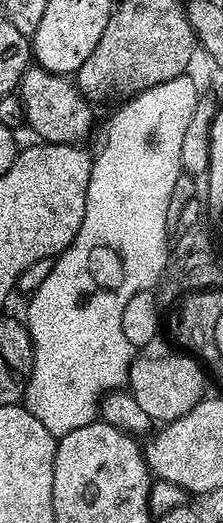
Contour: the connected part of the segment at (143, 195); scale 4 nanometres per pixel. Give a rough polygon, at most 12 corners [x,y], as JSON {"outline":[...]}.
{"outline":[[199,90],[128,98],[28,298],[23,404],[58,439],[126,388],[123,307],[171,252]]}

